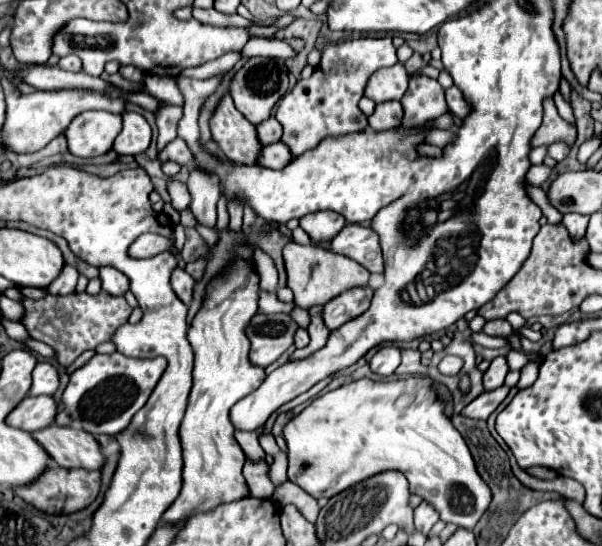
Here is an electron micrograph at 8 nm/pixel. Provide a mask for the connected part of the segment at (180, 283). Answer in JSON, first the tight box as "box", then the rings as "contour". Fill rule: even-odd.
{"box":[171,267,195,305],"contour":[[[177,267],[177,269],[173,271],[173,275],[171,275],[171,287],[173,287],[173,291],[177,293],[177,297],[179,297],[185,305],[191,305],[195,279],[193,279],[189,273],[185,273],[183,269]]]}

